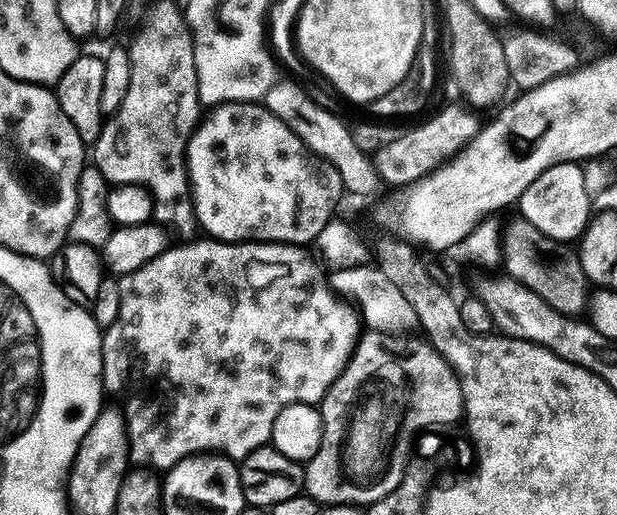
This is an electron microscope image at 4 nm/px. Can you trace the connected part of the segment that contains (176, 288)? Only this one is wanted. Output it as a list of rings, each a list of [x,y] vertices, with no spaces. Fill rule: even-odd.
[[[210,236],[200,239],[200,242],[187,242],[184,246],[172,245],[161,256],[149,260],[149,264],[122,275],[118,279],[121,300],[119,315],[111,326],[102,331],[104,387],[111,391],[127,386],[131,393],[128,407],[126,406],[129,411],[130,461],[148,464],[153,468],[160,466],[160,471],[163,472],[170,470],[190,454],[218,452],[241,460],[249,452],[268,445],[277,412],[289,404],[304,402],[313,406],[322,402],[337,376],[341,376],[341,372],[347,367],[347,361],[361,339],[360,311],[334,294],[336,291],[329,281],[329,274],[323,271],[324,263],[319,263],[307,246],[290,246],[288,242],[221,242]]]

